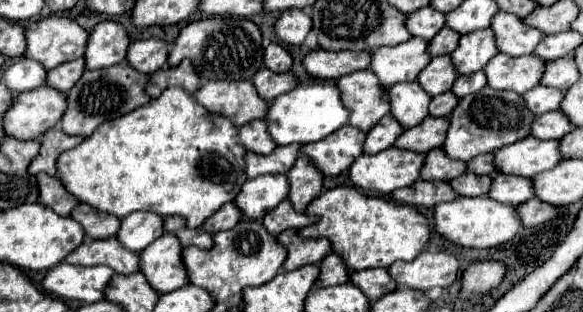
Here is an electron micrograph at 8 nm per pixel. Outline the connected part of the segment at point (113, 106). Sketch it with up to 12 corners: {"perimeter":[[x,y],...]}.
{"perimeter":[[125,61],[85,71],[65,93],[61,131],[97,125],[149,103],[149,75]]}

